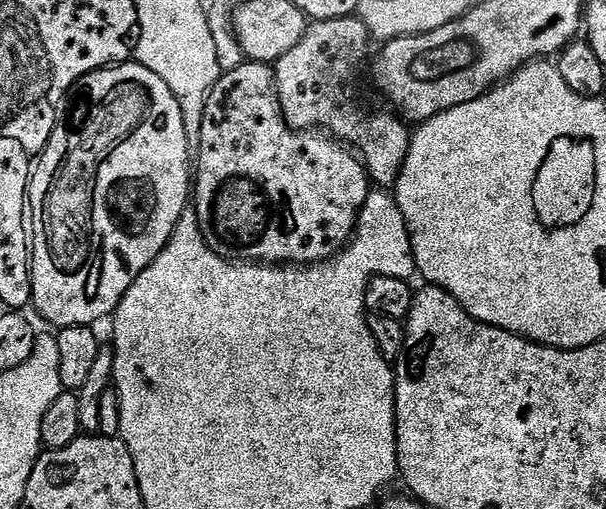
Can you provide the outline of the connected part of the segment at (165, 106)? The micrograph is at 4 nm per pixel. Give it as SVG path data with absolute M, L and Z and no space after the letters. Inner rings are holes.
M126 62L124 64L114 64L107 68L101 68L97 72L87 74L82 80L78 80L73 85L73 91L67 97L69 109L63 112L63 115L58 119L55 130L51 134L51 138L47 142L47 146L41 152L39 159L36 161L35 167L32 169L29 178L29 198L27 201L28 211L31 213L31 251L33 253L33 303L32 307L37 308L37 312L49 324L54 324L54 329L60 330L62 328L80 328L82 326L96 325L96 320L101 320L112 317L116 313L117 308L121 305L121 299L127 294L127 290L131 290L131 286L135 282L135 278L139 278L139 274L143 274L143 270L147 270L147 266L151 266L151 262L155 262L155 258L167 246L167 242L171 238L171 234L175 230L175 226L179 222L179 218L185 213L191 204L191 155L188 150L187 133L184 130L183 113L179 108L175 96L171 92L166 82L158 76L153 74L147 67L136 62Z

